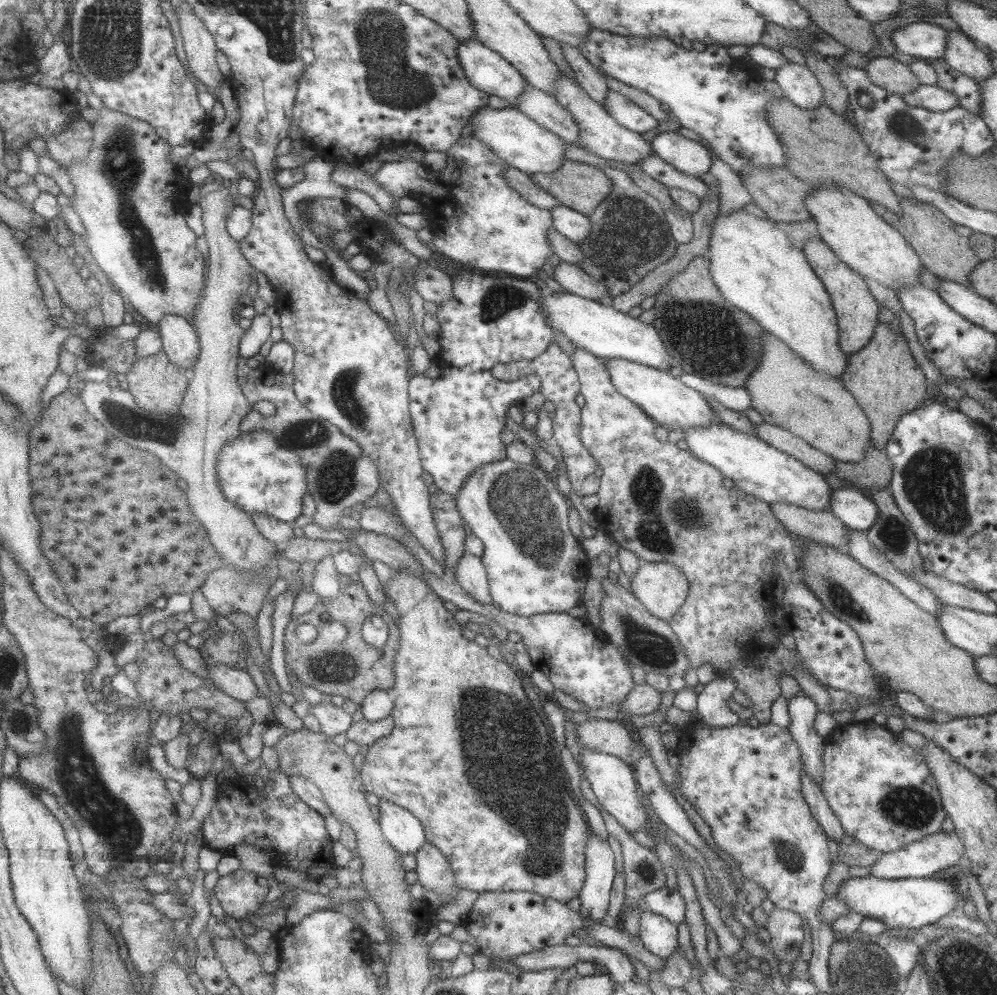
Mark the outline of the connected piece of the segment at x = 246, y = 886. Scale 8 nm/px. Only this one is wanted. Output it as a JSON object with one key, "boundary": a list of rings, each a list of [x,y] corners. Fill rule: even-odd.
{"boundary":[[[239,867],[235,872],[220,876],[212,890],[226,916],[239,920],[251,915],[264,903],[268,885],[265,877]]]}

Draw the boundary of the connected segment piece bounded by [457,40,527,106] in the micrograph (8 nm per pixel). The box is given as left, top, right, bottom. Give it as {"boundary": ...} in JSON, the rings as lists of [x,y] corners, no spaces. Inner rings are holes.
{"boundary":[[[476,40],[461,41],[457,59],[469,85],[488,96],[503,98],[511,106],[527,84],[515,67]]]}

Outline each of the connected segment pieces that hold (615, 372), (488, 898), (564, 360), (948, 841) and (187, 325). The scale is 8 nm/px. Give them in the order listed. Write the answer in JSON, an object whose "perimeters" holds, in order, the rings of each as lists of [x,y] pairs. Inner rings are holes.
{"perimeters":[[[[624,358],[606,359],[604,365],[615,390],[639,406],[644,414],[647,414],[657,425],[667,429],[682,430],[683,427],[721,423],[719,417],[705,402],[702,394],[685,386],[678,377]]],[[[507,891],[507,892],[480,892],[471,909],[464,917],[465,929],[477,942],[477,951],[487,959],[509,960],[518,954],[563,943],[567,936],[575,935],[582,928],[582,918],[578,911],[573,912],[566,903],[557,902],[554,898],[541,896],[534,892]]],[[[551,341],[547,348],[531,360],[509,361],[496,364],[491,370],[491,376],[503,382],[517,381],[527,376],[535,376],[540,380],[540,392],[545,399],[555,405],[552,419],[552,439],[556,450],[565,463],[566,476],[571,484],[571,489],[579,497],[581,494],[581,483],[586,476],[599,467],[595,459],[587,452],[587,449],[579,440],[580,408],[574,398],[579,392],[579,382],[573,368],[572,358],[568,357],[556,342]]],[[[939,831],[923,837],[921,840],[905,845],[899,850],[882,853],[880,857],[869,866],[871,876],[887,880],[898,878],[929,878],[933,872],[949,868],[955,868],[959,858],[964,854],[964,846],[960,838],[952,832]]],[[[168,314],[157,328],[164,340],[165,354],[182,370],[192,372],[200,357],[200,334],[194,323]]]]}

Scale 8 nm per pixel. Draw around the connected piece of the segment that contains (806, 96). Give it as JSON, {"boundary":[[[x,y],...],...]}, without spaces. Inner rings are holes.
{"boundary":[[[783,63],[775,69],[775,83],[784,97],[799,108],[815,108],[823,103],[823,90],[805,65]]]}

